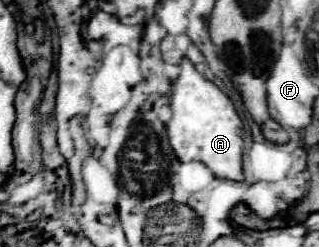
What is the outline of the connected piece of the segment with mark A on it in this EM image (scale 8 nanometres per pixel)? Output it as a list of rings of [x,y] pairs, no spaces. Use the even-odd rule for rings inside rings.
[[[185,57],[181,61],[181,73],[171,87],[171,111],[173,117],[167,123],[169,143],[181,161],[201,161],[215,177],[243,181],[241,155],[243,155],[243,123],[231,103],[231,99],[209,79],[205,79],[193,63]]]

